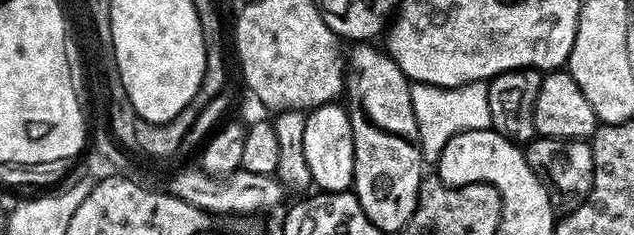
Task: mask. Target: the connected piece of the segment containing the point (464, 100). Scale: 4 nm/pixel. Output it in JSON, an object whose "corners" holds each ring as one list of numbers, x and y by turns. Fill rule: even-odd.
{"corners":[[484,82,463,84,457,88,413,83,412,101,420,135,420,152,428,162,439,161,446,142,450,142,450,138,454,138,459,132,482,130,490,125,490,98,488,85]]}

